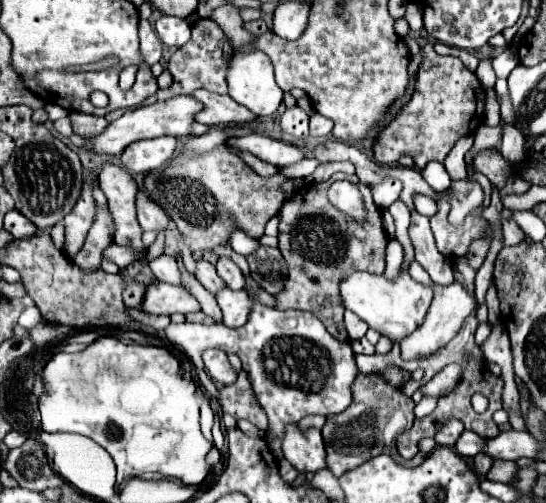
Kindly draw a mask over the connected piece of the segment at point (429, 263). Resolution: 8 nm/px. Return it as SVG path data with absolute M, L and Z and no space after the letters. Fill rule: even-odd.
M412 210L412 222L410 222L410 240L416 252L416 262L430 274L430 278L436 284L450 284L454 282L452 264L446 256L442 256L436 250L434 236L430 230L430 222L426 216L420 216L416 210Z

